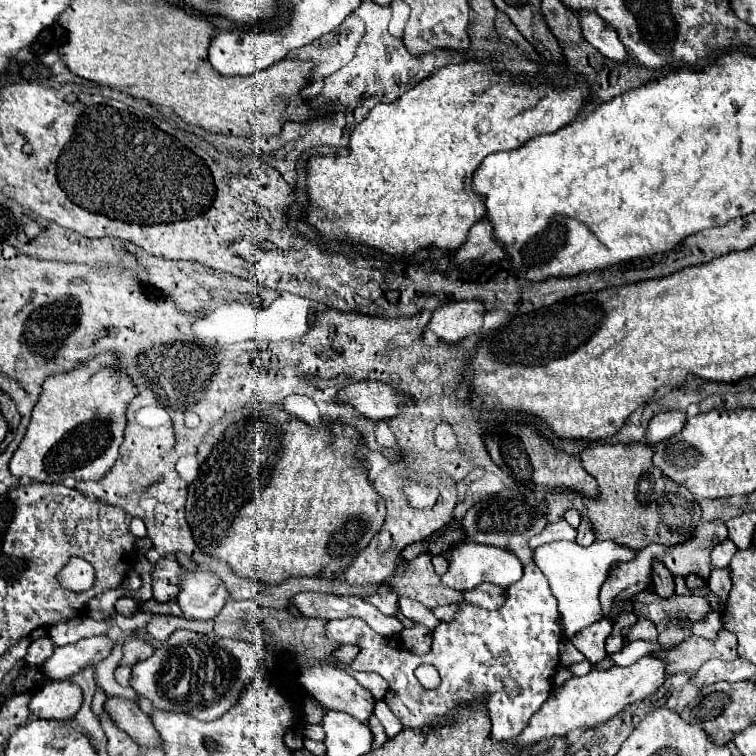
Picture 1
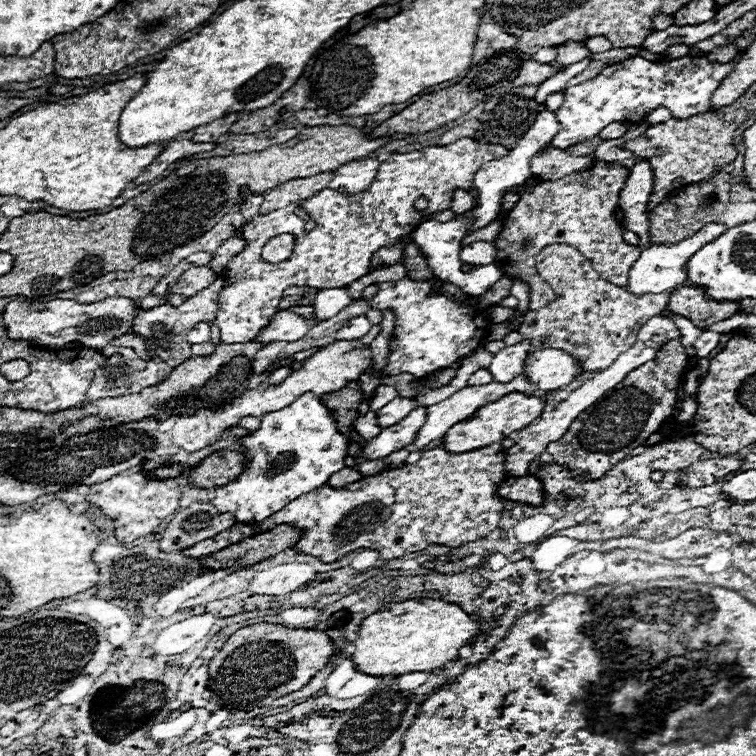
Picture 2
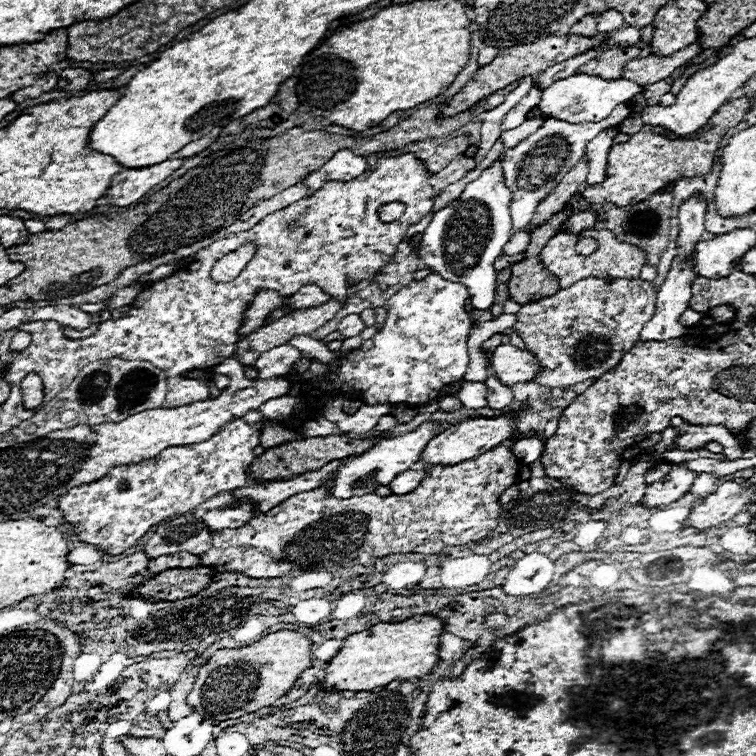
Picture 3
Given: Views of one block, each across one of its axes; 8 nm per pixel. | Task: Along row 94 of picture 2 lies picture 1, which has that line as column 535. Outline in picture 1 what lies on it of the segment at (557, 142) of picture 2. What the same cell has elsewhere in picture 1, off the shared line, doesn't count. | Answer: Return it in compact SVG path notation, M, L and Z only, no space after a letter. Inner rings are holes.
M530 562L524 566L524 576L518 584L510 584L506 588L506 602L498 610L486 610L482 606L460 602L458 612L450 622L442 622L436 630L432 630L432 648L424 656L416 656L406 652L402 644L388 646L386 638L376 634L370 626L366 626L358 618L344 618L344 620L330 620L326 626L326 636L338 644L358 644L362 650L354 658L354 670L368 670L380 674L388 682L386 702L390 710L400 718L404 728L420 728L426 724L438 724L440 718L448 718L456 704L470 702L476 694L488 694L488 714L492 720L492 738L494 740L512 740L516 738L528 724L530 716L540 710L552 690L552 678L558 666L558 648L562 644L562 628L560 628L560 614L556 608L554 596L550 596L550 586L546 576L538 572L536 564ZM420 664L432 664L440 672L440 686L426 690L414 676L414 670Z

